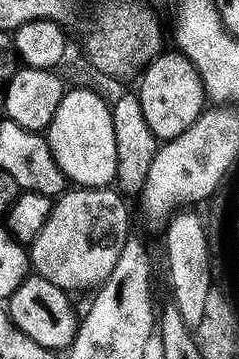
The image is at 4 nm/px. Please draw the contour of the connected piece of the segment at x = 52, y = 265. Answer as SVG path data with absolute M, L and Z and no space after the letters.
M111 187L70 188L62 192L52 205L50 218L29 245L29 263L35 275L44 277L67 292L96 288L108 279L121 253L125 240L130 236L130 212L125 197Z

